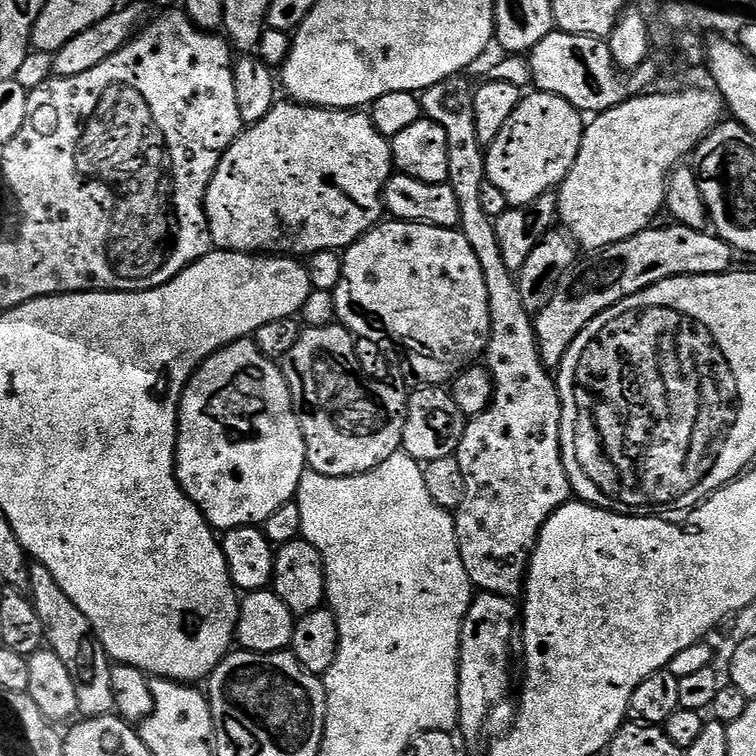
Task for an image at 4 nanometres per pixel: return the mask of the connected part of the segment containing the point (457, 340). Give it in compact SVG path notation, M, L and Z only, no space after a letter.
M381 222L360 240L354 241L343 253L342 278L334 293L336 298L336 320L352 333L353 337L369 340L380 348L392 352L400 368L408 376L413 376L420 386L444 386L464 369L475 365L485 355L490 338L490 306L486 298L486 282L482 279L482 266L470 250L470 242L455 228L435 228L429 224L409 224L407 222Z

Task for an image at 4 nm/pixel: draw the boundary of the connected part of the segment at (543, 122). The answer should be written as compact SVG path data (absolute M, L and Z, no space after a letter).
M529 91L510 114L506 126L502 126L498 138L487 145L486 178L506 194L509 206L534 202L534 198L564 183L578 158L585 127L585 117L570 102L549 92Z

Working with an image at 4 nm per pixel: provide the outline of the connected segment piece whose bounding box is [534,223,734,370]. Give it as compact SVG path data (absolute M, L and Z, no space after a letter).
M676 223L666 230L645 228L609 248L601 248L588 265L578 262L561 279L550 302L535 313L536 342L545 368L559 369L574 338L610 306L672 276L723 276L733 267L734 249L711 231L690 230Z

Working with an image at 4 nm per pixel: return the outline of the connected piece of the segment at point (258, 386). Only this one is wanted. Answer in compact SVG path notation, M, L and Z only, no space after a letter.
M245 338L236 340L220 348L210 359L205 360L200 368L188 380L184 393L180 399L178 419L176 421L176 479L180 482L182 491L198 506L200 513L206 517L208 523L216 530L227 530L238 526L262 526L278 510L278 506L293 503L300 480L308 468L306 446L302 438L300 423L296 412L292 409L292 395L284 377L281 365L275 360L266 358L262 350L258 350L255 339Z

